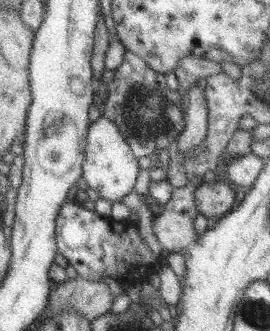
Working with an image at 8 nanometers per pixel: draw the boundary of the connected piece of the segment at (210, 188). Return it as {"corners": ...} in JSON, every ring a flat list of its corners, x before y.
{"corners":[[203,181,197,185,194,192,197,212,207,219,218,219,231,211,233,202,235,202,233,187,225,181]]}

